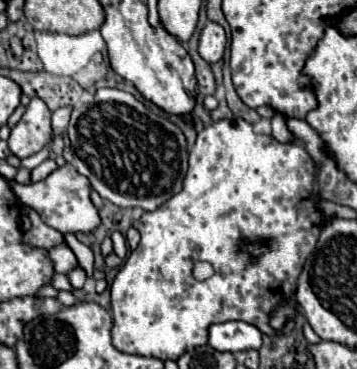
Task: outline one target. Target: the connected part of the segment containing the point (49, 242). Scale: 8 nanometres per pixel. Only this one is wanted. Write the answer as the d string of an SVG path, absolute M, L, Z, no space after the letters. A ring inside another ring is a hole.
M35 210L29 212L29 220L31 220L31 228L29 228L29 232L23 234L25 244L47 248L47 250L51 250L59 244L65 244L65 236L61 232L51 232L51 228L45 226L45 222L41 222L41 218Z

